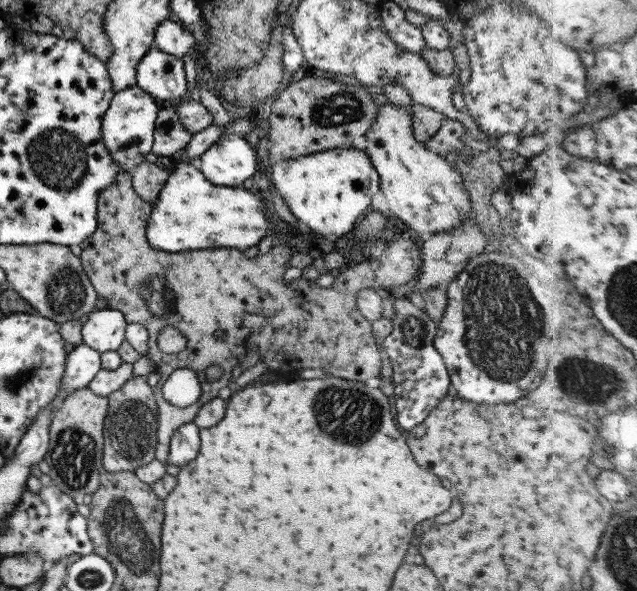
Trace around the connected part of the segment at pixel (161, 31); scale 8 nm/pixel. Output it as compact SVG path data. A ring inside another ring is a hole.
M167 20L157 27L153 47L177 59L183 59L186 55L191 56L193 52L202 52L195 42L197 39L193 38L194 33L197 33L195 28Z

